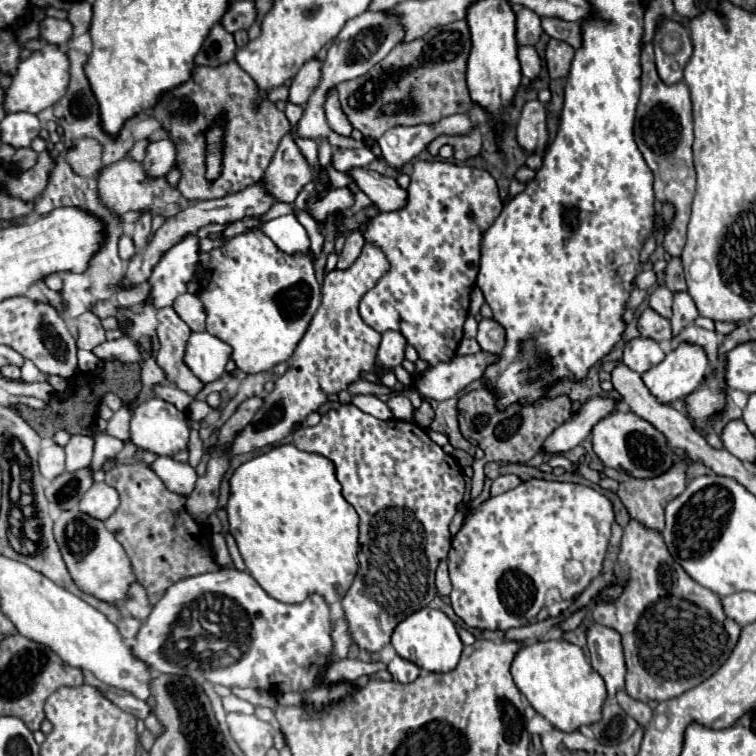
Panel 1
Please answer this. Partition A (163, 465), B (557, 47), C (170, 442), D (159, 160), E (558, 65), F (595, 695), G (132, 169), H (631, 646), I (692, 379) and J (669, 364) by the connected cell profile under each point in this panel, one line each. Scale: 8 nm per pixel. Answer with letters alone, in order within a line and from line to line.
A
B E
C
D
F
G
H
I J

